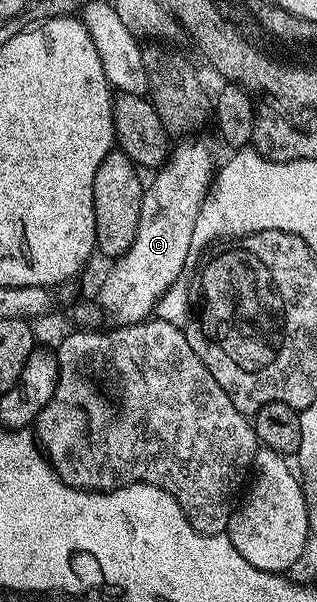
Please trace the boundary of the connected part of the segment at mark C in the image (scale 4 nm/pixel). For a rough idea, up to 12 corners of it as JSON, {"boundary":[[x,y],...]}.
{"boundary":[[200,135],[144,185],[135,242],[95,297],[138,324],[182,279],[215,175]]}

